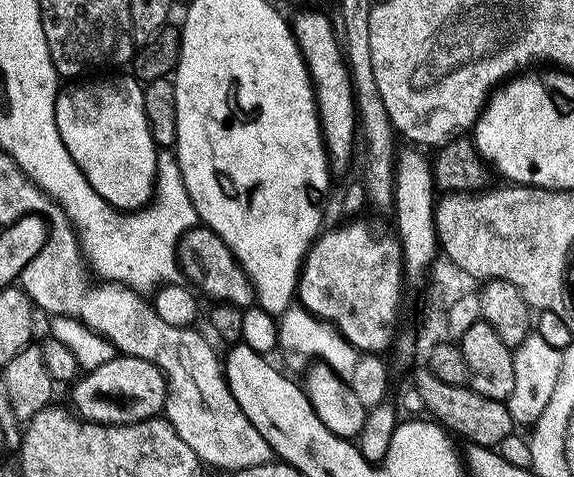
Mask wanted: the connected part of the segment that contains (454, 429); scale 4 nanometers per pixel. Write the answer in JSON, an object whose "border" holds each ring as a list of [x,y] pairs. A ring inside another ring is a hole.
{"border":[[[423,370],[415,376],[415,392],[419,400],[432,412],[434,419],[442,424],[448,432],[456,437],[461,436],[470,445],[498,449],[505,438],[516,435],[517,425],[515,418],[506,403],[501,400],[490,400],[477,394],[469,387],[459,387],[441,382],[429,370]],[[459,435],[459,436],[458,436]]]}

